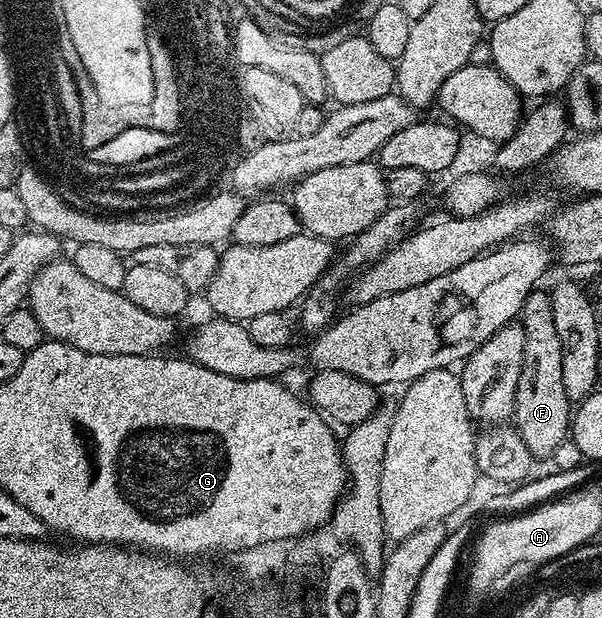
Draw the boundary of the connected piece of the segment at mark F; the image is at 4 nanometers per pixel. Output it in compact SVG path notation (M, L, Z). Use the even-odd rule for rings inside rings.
M537 289L526 297L518 316L524 330L522 373L518 373L518 393L514 397L514 428L534 457L551 457L554 449L570 435L570 404L566 385L562 385L562 341L554 326L552 297L547 290Z

